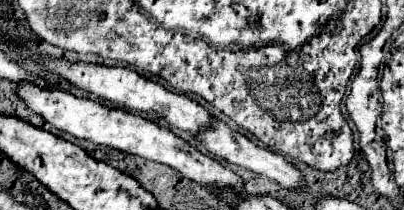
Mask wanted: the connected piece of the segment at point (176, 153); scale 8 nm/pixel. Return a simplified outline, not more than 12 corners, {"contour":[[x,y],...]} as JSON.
{"contour":[[30,82],[28,110],[100,146],[168,164],[202,186],[242,180],[168,128]]}

